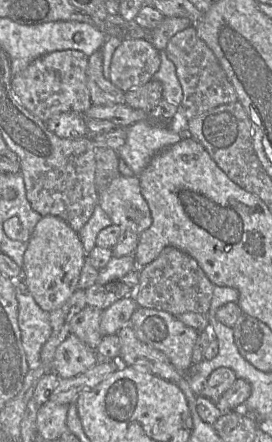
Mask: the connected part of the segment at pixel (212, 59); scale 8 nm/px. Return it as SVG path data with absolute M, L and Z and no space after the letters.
M190 26L176 33L169 40L164 52L175 65L176 75L183 92L177 117L190 120L220 105L238 101L232 83L227 78L214 53L197 36L195 26Z

